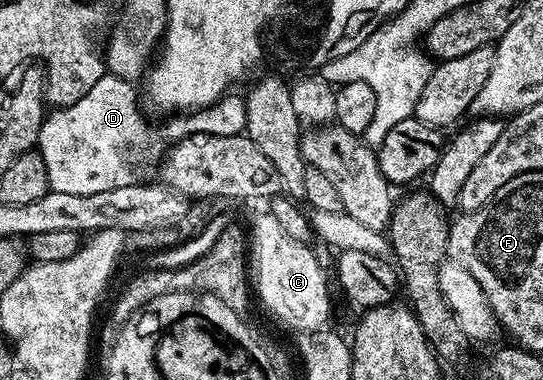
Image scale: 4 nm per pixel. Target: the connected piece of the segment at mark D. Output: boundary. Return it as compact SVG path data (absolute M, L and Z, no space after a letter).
M105 73L101 77L101 81L97 81L97 85L93 85L93 89L89 89L89 93L85 93L85 97L81 97L81 101L77 101L73 105L68 107L61 107L52 110L50 114L46 116L39 130L39 141L37 144L38 153L45 161L45 168L48 174L48 185L50 190L57 193L73 193L73 194L93 194L100 192L108 192L111 189L118 189L122 186L137 185L138 183L146 184L151 171L160 166L161 160L164 158L165 153L160 151L159 143L155 143L155 135L147 135L147 131L143 131L143 125L147 121L144 113L139 112L141 107L140 96L137 95L131 99L131 86L132 84L126 79L122 79L119 76Z

